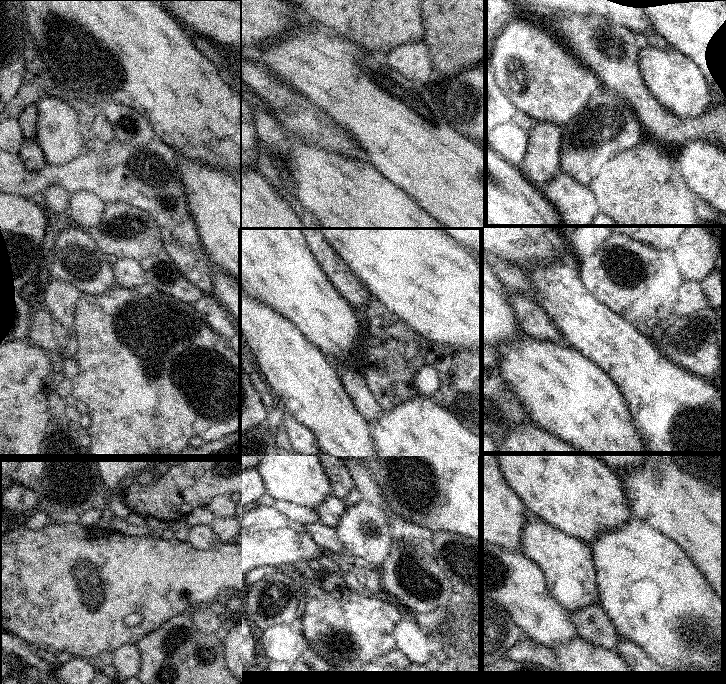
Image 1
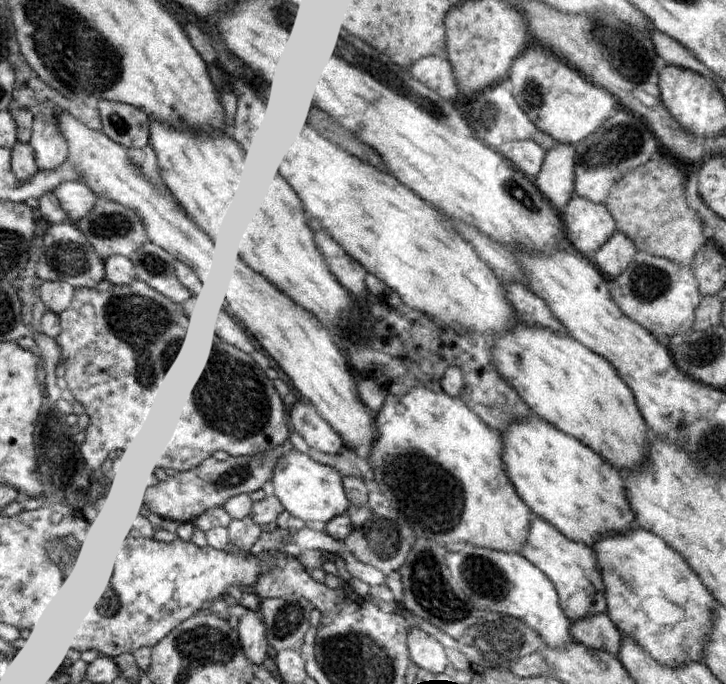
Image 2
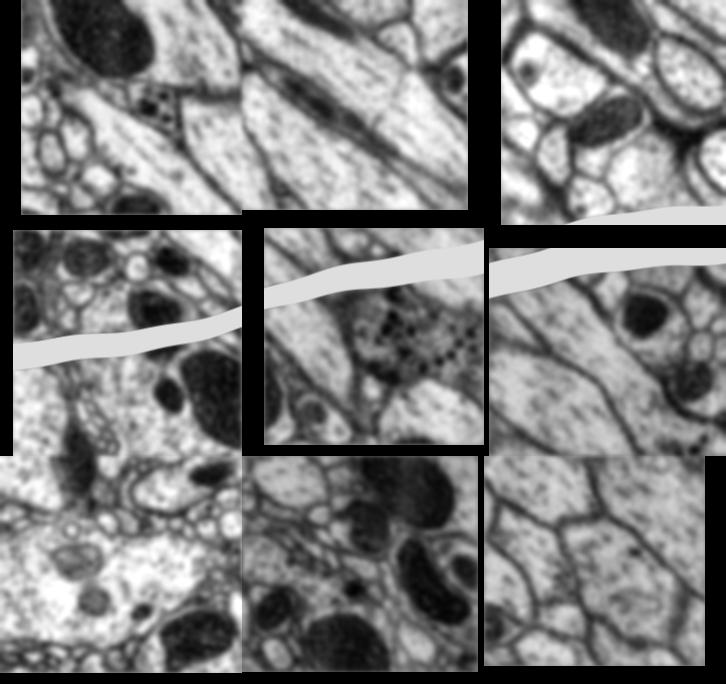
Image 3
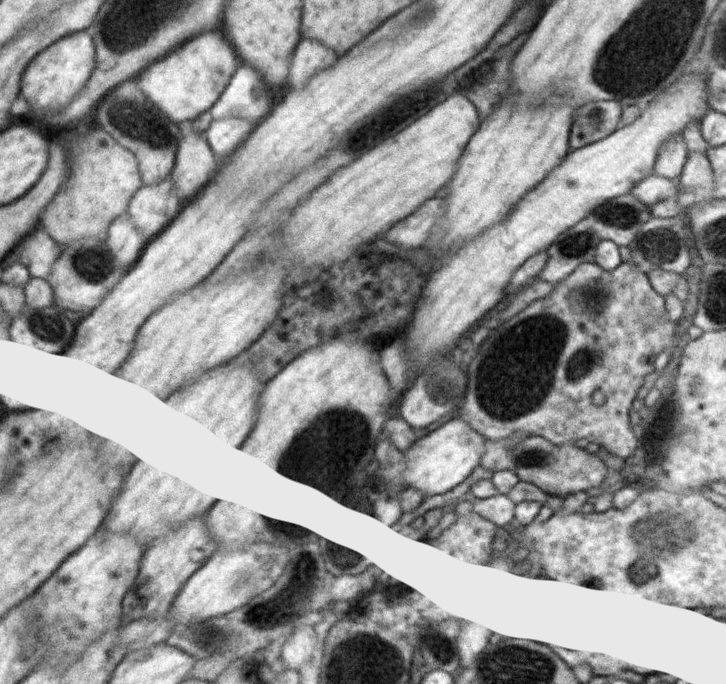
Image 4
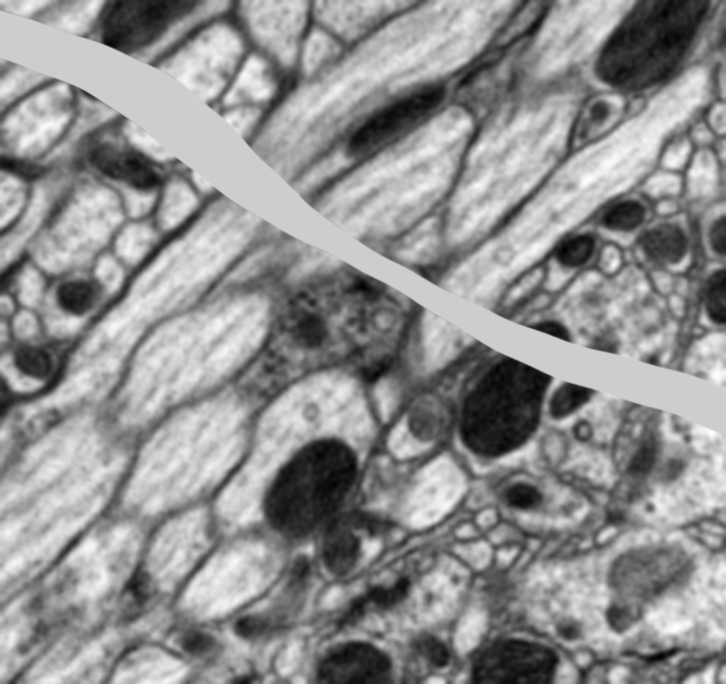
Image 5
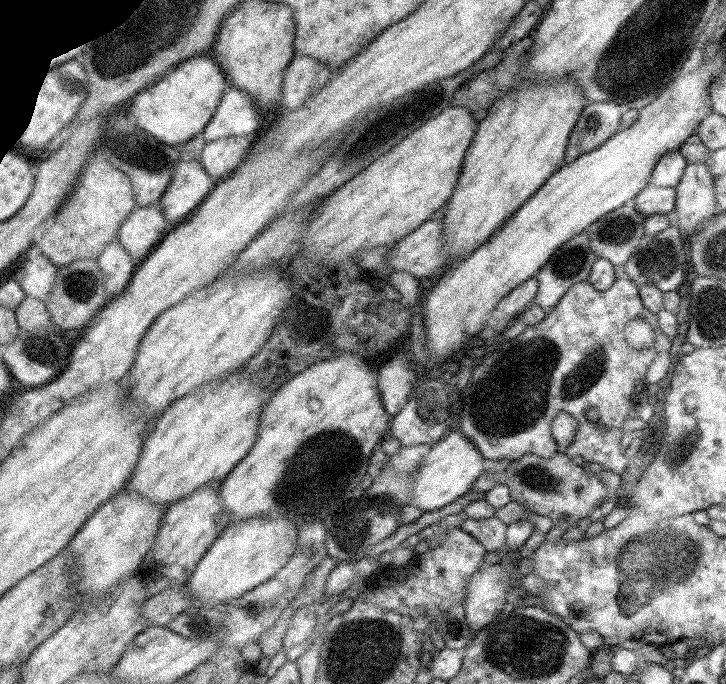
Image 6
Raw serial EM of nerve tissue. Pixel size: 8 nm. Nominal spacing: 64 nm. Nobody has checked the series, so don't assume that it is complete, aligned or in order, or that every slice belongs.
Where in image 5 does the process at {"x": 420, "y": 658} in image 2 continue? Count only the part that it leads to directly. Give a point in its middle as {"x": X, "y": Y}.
{"x": 294, "y": 652}

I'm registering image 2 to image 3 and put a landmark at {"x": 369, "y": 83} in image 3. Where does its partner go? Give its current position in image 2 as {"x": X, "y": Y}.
{"x": 404, "y": 120}

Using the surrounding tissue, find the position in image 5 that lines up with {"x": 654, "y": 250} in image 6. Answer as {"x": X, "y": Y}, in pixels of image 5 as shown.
{"x": 663, "y": 234}

